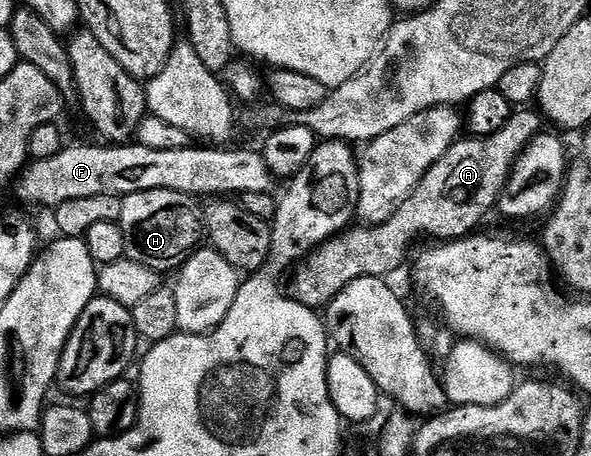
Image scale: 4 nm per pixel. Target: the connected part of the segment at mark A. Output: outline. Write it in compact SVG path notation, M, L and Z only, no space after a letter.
M520 110L513 115L512 120L498 134L481 136L479 138L461 138L452 145L439 162L422 178L422 182L416 187L416 191L400 205L400 209L384 224L371 226L356 226L343 234L323 243L315 249L314 254L299 265L300 273L292 280L290 295L302 306L313 310L323 309L339 294L350 282L367 276L378 276L381 278L391 277L395 268L404 264L412 243L419 236L429 236L432 242L447 242L450 240L462 240L465 236L473 235L476 228L488 216L488 211L499 205L501 196L505 195L509 187L512 170L516 167L517 160L527 150L528 145L541 135L540 120L542 116L539 111Z

